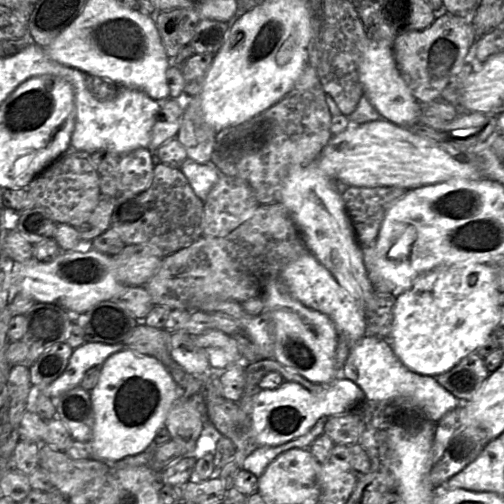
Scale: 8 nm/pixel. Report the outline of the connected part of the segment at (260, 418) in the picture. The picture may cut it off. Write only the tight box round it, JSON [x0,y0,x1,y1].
[251,375,364,446]

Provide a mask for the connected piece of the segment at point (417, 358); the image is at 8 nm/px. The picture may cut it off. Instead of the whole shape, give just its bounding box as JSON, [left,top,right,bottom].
[390,262,500,376]

